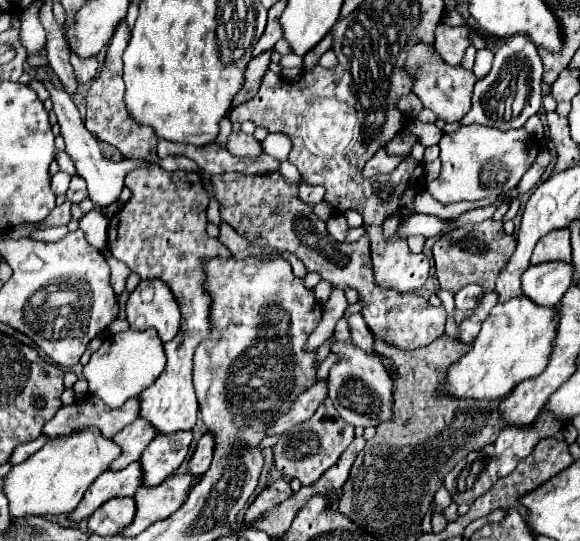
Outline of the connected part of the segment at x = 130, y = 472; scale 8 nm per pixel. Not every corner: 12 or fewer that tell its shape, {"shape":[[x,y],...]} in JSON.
{"shape":[[142,464],[106,470],[70,518],[84,520],[110,498],[134,496]]}

